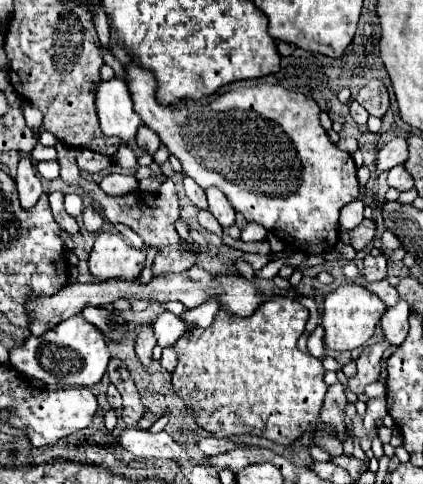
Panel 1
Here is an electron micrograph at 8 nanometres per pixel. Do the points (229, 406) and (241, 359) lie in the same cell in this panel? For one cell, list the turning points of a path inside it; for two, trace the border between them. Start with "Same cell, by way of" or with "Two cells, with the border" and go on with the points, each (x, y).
Same cell, by way of (239, 383)

